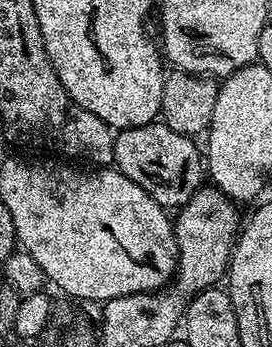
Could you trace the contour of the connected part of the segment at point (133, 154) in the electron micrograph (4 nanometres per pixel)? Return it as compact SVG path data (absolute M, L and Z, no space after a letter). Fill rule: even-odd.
M161 120L121 130L115 134L114 169L125 175L133 184L145 188L157 204L165 208L181 208L195 195L205 182L205 158L195 147L194 137L173 132Z

